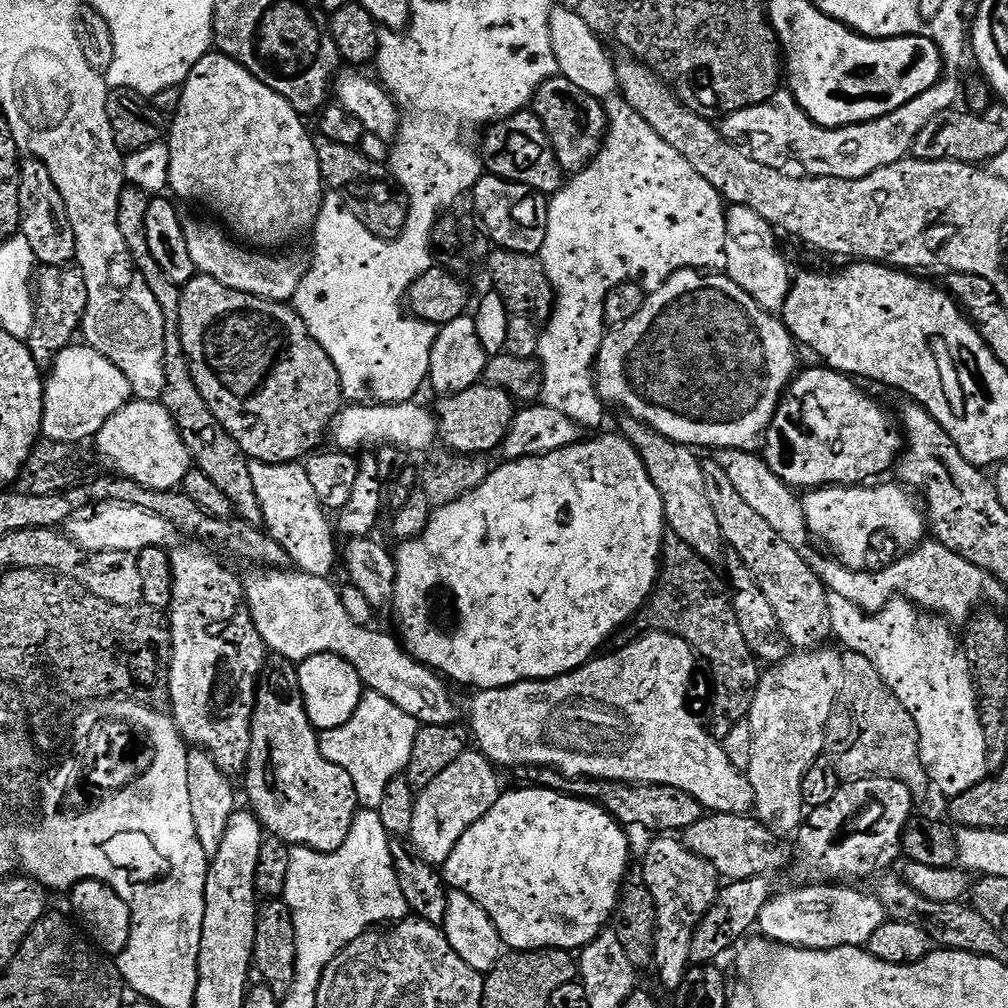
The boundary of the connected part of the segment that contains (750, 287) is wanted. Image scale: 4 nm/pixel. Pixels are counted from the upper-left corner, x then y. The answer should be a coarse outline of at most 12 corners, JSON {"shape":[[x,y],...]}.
{"shape":[[726,212],[726,275],[776,314],[788,297],[777,229]]}

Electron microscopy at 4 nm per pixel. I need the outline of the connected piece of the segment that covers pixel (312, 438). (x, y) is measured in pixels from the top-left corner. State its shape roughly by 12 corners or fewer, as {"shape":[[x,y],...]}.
{"shape":[[197,274],[194,382],[249,461],[300,462],[345,407],[295,308]]}

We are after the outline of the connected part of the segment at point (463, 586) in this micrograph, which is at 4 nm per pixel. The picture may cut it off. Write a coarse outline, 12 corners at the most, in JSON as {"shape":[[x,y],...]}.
{"shape":[[626,437],[493,467],[395,549],[404,651],[587,664],[666,531]]}

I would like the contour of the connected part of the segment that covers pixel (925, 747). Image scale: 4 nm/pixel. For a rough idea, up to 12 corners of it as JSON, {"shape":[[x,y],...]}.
{"shape":[[831,593],[832,636],[910,710],[933,789],[989,775],[959,635]]}

